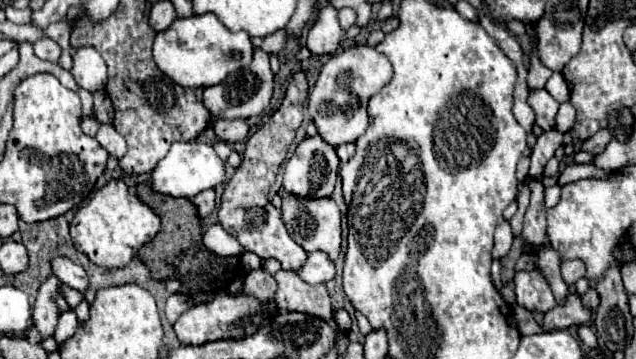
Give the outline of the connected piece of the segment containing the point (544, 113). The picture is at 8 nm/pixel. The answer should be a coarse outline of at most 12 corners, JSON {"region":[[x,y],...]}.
{"region":[[529,91],[529,105],[543,131],[555,129],[559,103],[545,91]]}

